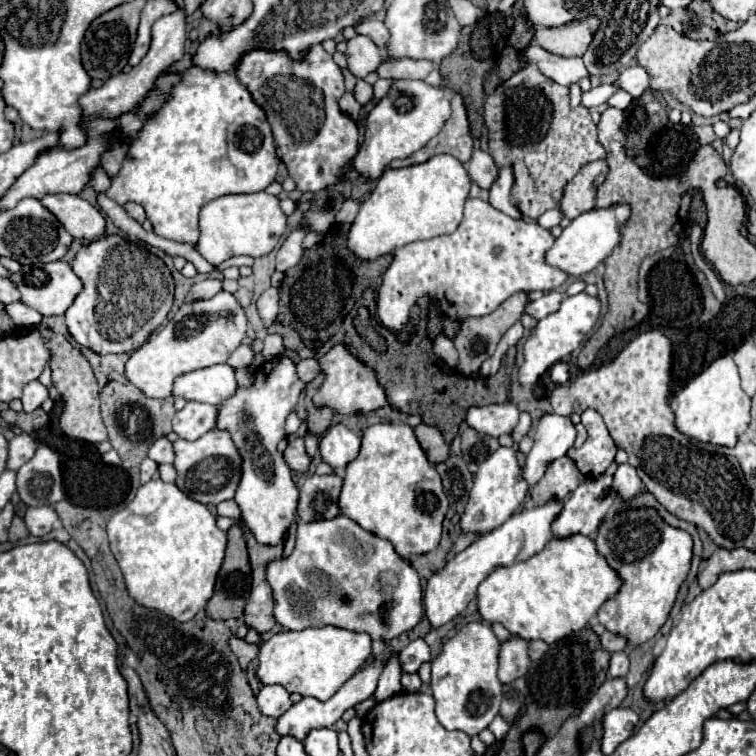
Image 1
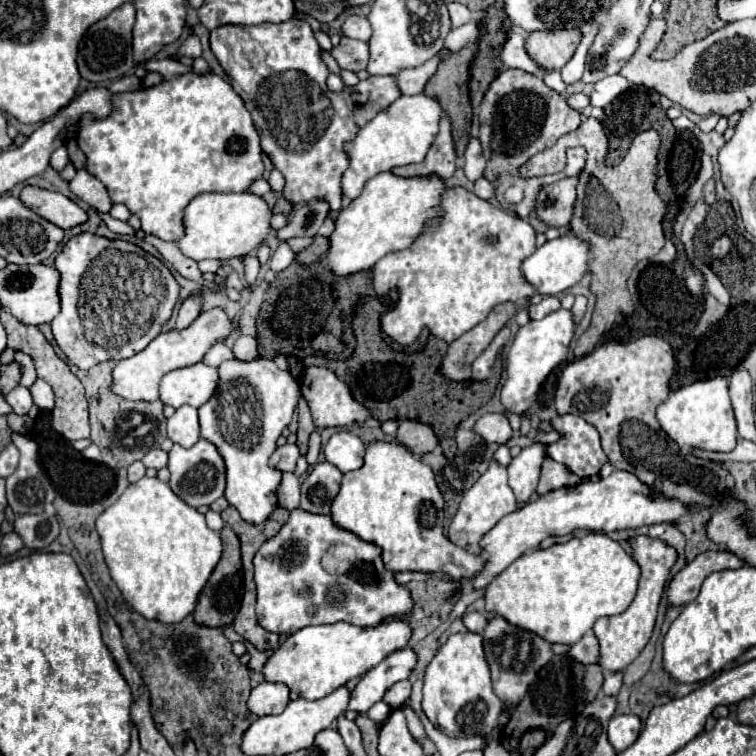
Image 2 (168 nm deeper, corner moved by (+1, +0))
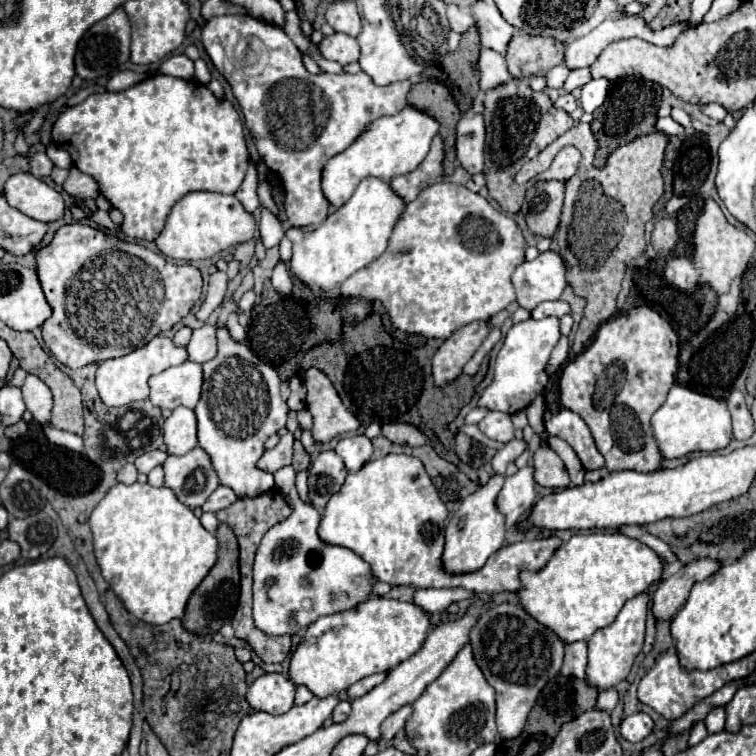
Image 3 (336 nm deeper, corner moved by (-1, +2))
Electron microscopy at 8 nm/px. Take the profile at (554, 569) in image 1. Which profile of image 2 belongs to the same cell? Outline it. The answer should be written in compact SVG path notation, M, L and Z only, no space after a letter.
M586 532L572 538L566 544L554 544L550 548L532 550L514 560L502 574L498 574L484 590L486 610L508 620L512 626L524 628L546 642L576 644L598 618L624 612L636 596L640 568L632 556L614 540L602 532Z

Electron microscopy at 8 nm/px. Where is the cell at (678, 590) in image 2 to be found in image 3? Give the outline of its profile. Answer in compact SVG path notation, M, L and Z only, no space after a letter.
M702 558L694 560L694 564L682 566L682 570L678 570L674 576L664 578L652 598L652 614L656 616L656 620L672 620L680 606L684 606L684 602L688 600L690 588L696 582L712 576L718 568L720 564L716 560Z

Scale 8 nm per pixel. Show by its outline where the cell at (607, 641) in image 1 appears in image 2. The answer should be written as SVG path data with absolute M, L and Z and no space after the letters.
M586 632L582 636L580 642L576 642L570 652L568 652L574 660L582 662L582 664L592 664L596 660L600 660L600 644L598 644L598 638L594 636L594 632Z

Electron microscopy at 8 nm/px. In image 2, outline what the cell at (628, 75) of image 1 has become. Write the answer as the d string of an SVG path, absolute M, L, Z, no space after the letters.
M614 74L614 76L608 76L600 82L596 82L594 86L594 92L590 94L592 98L592 106L608 106L612 100L616 100L622 92L630 90L630 82L622 76L622 74Z

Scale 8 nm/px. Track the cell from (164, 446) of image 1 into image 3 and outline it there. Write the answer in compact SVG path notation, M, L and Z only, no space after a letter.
M152 450L152 452L146 452L146 454L142 454L142 456L138 456L136 460L134 460L134 466L136 466L136 470L140 472L140 474L148 474L154 466L158 466L158 464L164 464L164 460L166 460L166 452L160 452L160 450Z

